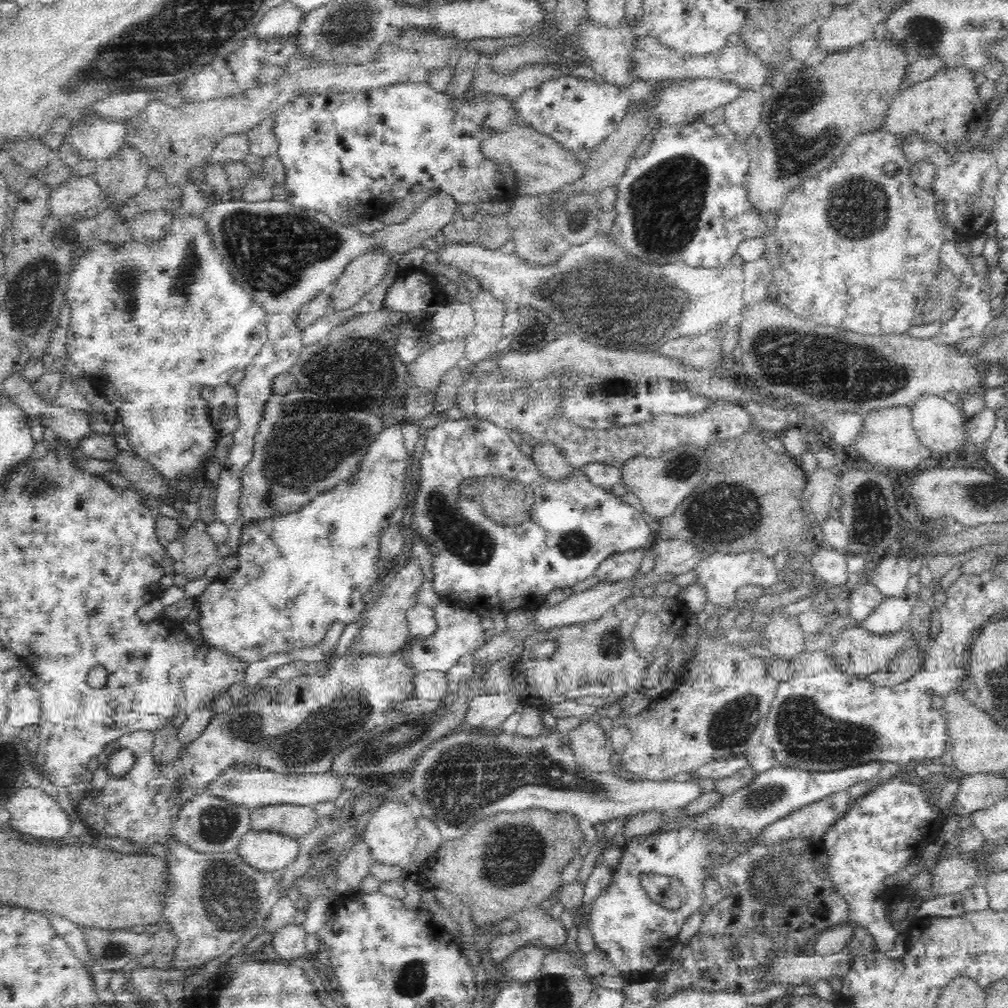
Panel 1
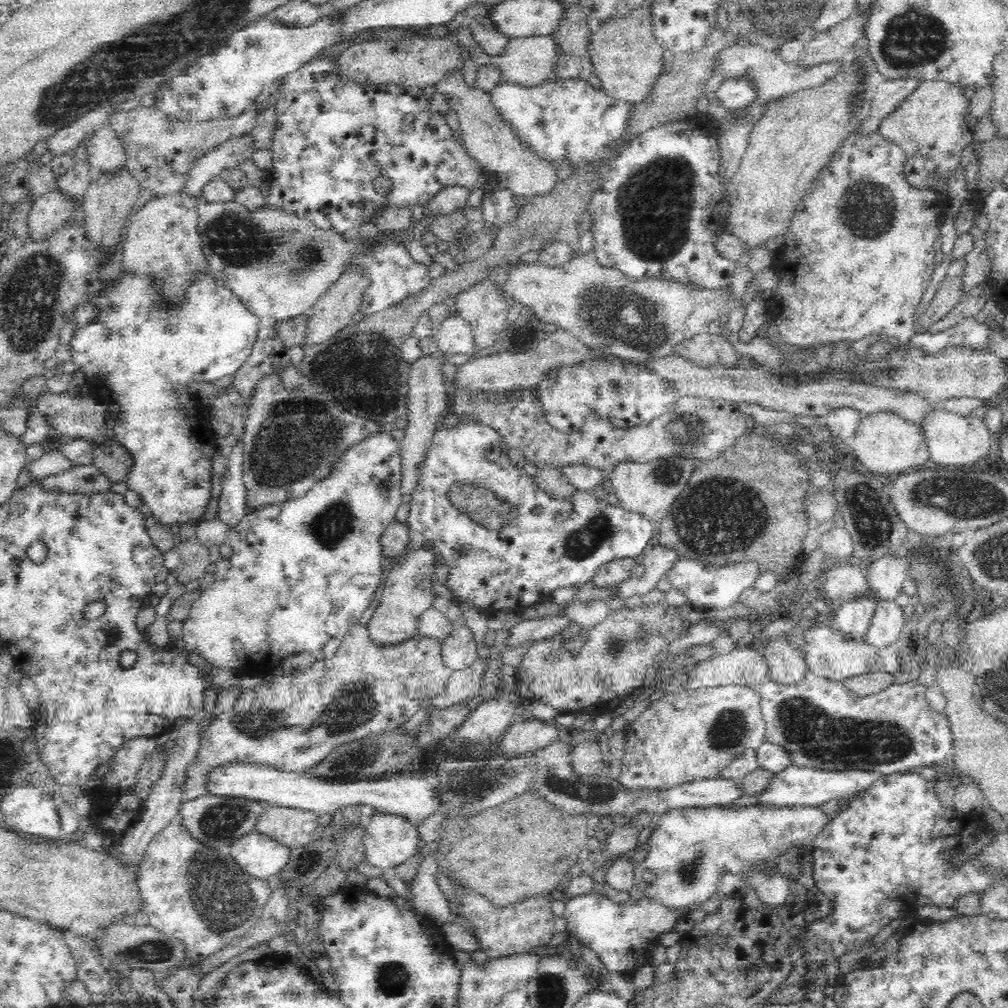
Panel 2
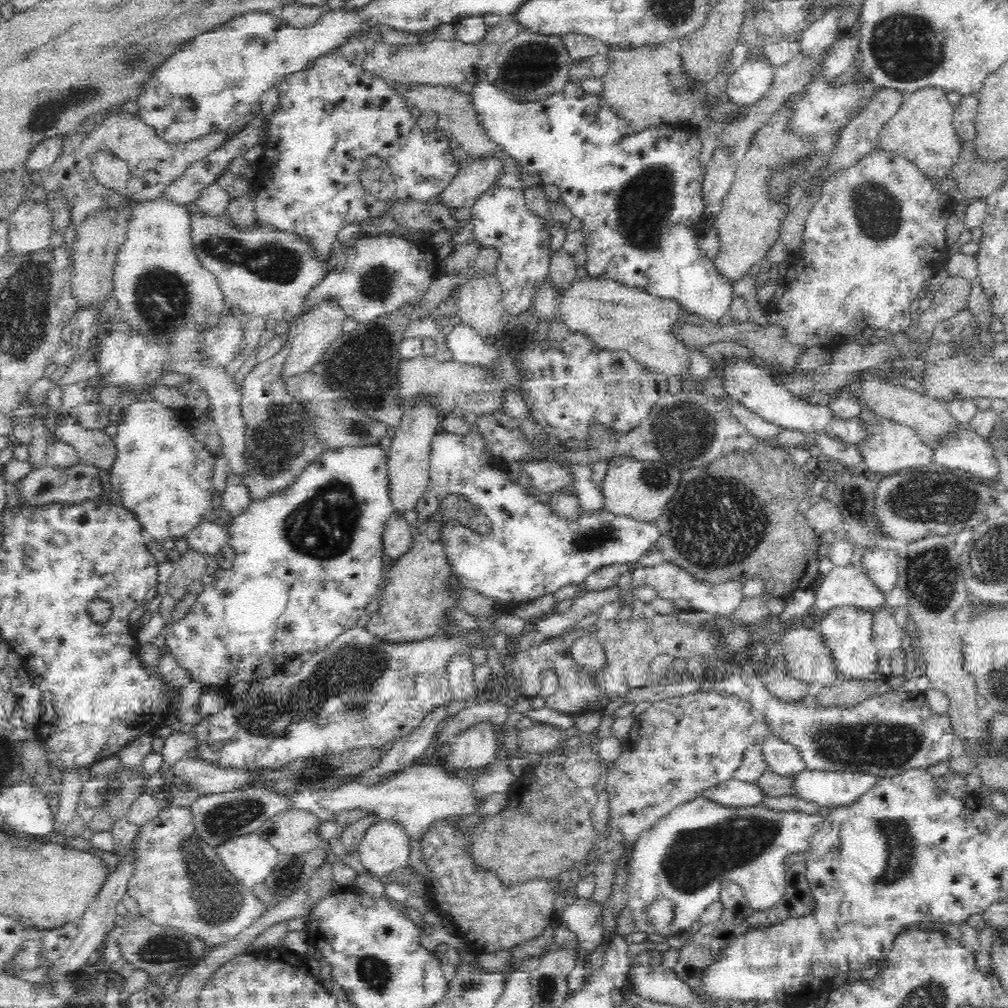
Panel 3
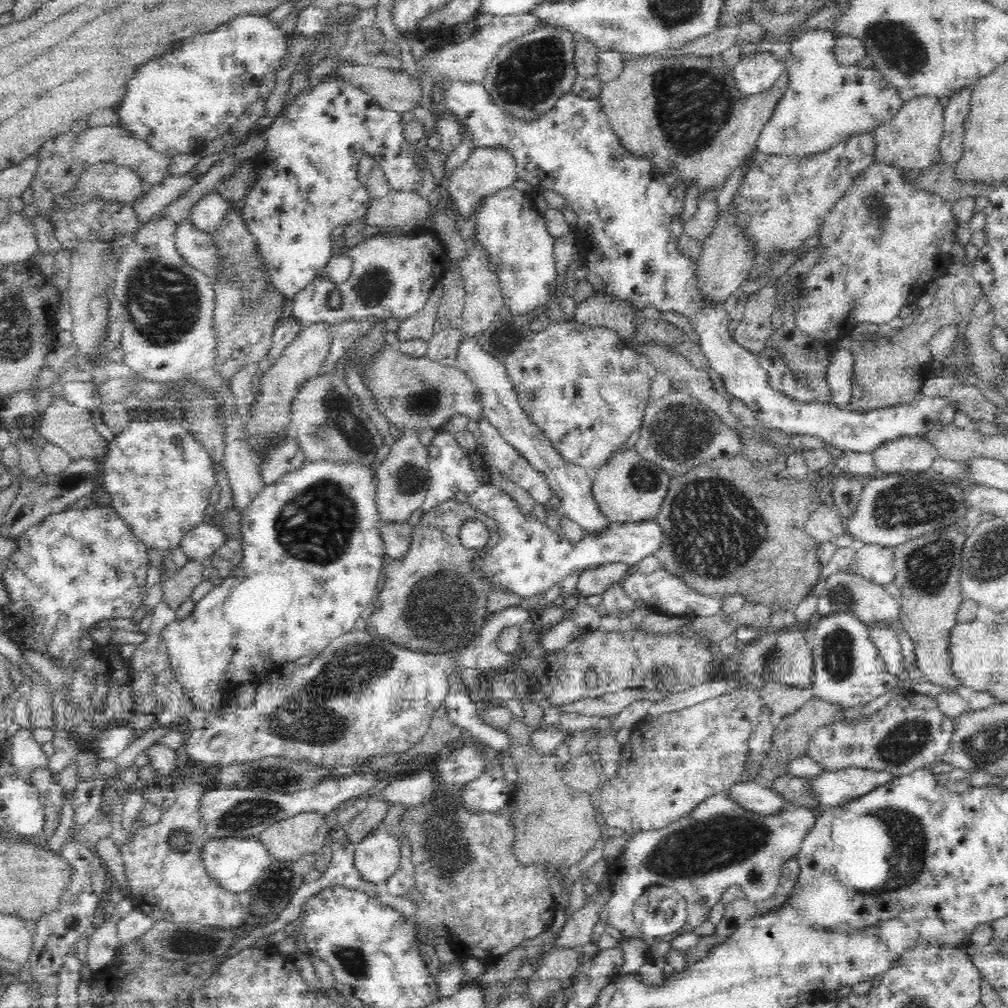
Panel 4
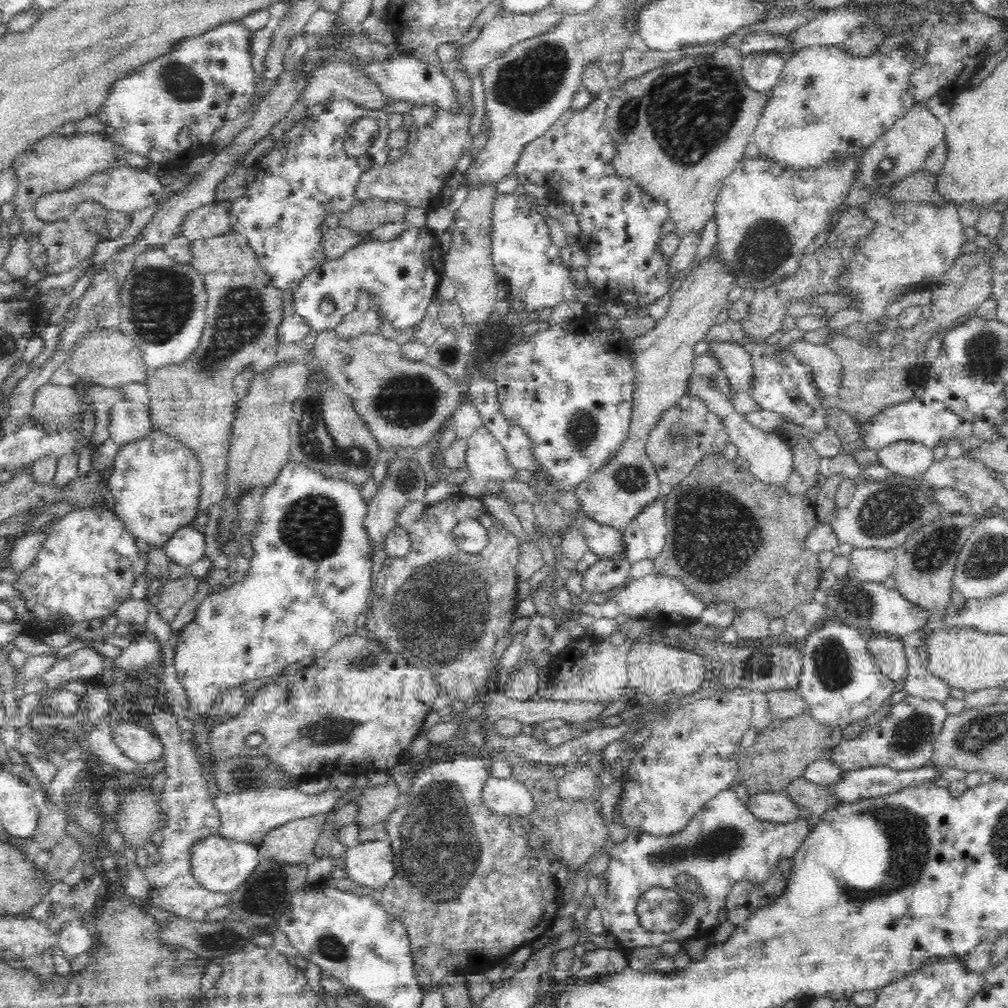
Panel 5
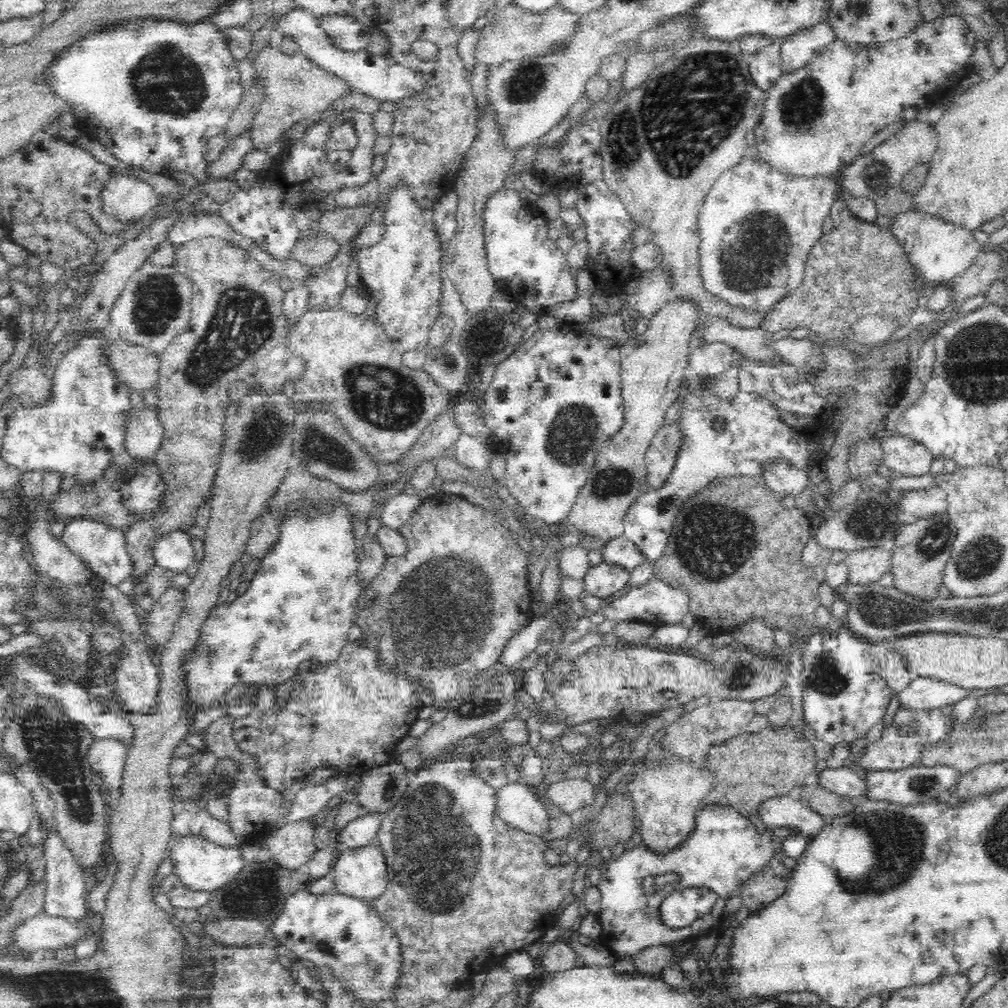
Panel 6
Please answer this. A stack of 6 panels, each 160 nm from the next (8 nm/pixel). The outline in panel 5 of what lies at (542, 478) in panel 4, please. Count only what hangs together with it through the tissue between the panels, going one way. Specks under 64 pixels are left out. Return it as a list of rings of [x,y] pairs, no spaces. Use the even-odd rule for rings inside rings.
[[[486,426],[478,428],[468,438],[468,445],[469,476],[461,486],[464,495],[479,498],[485,493],[484,486],[492,480],[512,482],[520,478],[520,470],[512,466],[504,446]]]

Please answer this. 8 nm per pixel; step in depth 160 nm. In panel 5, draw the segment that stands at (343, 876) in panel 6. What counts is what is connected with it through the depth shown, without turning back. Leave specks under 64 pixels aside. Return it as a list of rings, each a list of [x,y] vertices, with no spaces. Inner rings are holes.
[[[365,841],[345,854],[345,876],[361,886],[373,888],[377,895],[396,874],[390,841]]]

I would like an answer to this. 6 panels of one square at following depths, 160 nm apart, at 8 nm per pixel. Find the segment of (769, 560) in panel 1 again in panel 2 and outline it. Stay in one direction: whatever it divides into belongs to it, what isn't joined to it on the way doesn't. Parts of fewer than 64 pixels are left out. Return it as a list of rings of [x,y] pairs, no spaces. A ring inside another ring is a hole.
[[[681,558],[676,567],[667,575],[671,580],[672,588],[684,590],[690,598],[690,604],[694,606],[714,606],[714,608],[728,608],[739,600],[743,590],[754,587],[757,579],[763,574],[757,560],[738,562],[738,564],[726,564],[715,566],[703,564],[698,560]]]

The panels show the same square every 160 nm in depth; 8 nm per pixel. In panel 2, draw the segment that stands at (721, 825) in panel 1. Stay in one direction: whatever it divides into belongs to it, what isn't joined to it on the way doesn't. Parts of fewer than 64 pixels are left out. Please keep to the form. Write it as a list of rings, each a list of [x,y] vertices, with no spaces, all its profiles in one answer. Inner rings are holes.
[[[788,765],[780,772],[773,773],[769,783],[758,796],[757,806],[782,807],[809,807],[826,804],[830,800],[847,800],[856,793],[865,791],[876,780],[882,780],[885,774],[872,769],[848,769],[845,771],[829,771],[808,767]],[[591,892],[590,895],[584,897],[568,899],[563,917],[566,921],[564,929],[572,933],[580,941],[580,944],[598,952],[609,970],[627,975],[636,971],[640,965],[652,964],[650,952],[652,952],[654,946],[659,944],[658,938],[662,934],[676,931],[683,915],[685,915],[685,910],[666,908],[660,902],[646,897],[636,900],[636,902],[631,902],[630,899],[628,902],[616,902],[616,900],[610,900],[610,898],[600,895],[598,892]]]

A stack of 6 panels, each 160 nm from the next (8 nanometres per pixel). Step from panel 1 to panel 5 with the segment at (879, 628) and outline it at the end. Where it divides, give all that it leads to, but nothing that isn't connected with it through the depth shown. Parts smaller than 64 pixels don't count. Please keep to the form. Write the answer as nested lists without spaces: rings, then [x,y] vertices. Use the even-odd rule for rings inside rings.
[[[880,636],[868,640],[868,648],[882,671],[894,682],[902,682],[907,675],[907,662],[903,642],[892,636]]]

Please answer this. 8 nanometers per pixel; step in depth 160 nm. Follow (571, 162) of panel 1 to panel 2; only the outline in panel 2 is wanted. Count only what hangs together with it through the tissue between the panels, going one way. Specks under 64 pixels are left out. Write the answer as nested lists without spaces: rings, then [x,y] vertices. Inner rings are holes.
[[[458,70],[450,72],[434,86],[434,94],[450,97],[450,108],[457,112],[462,140],[468,147],[468,153],[476,157],[488,172],[506,175],[509,182],[507,187],[515,196],[545,196],[554,190],[560,180],[556,163],[542,157],[516,133],[512,121],[506,119],[492,103],[491,91],[468,86]]]

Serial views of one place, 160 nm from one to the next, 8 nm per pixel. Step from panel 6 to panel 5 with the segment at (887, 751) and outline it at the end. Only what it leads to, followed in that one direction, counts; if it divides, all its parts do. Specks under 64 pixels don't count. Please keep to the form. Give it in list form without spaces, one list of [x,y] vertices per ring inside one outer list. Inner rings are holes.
[[[907,694],[889,711],[888,716],[871,720],[856,738],[842,739],[840,744],[836,743],[836,746],[832,748],[830,758],[840,770],[845,772],[866,767],[888,767],[897,771],[908,771],[931,765],[930,761],[934,756],[934,744],[942,732],[944,722],[949,718],[944,703],[934,699],[934,697],[918,697]]]

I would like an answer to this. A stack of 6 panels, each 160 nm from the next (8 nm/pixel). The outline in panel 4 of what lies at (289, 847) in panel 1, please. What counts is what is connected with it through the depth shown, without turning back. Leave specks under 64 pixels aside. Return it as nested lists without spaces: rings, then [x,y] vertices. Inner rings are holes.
[[[256,836],[208,839],[203,846],[202,859],[206,863],[208,873],[214,879],[220,880],[222,887],[239,894],[250,890],[254,886],[254,882],[262,876],[262,872],[274,861],[270,851]]]

